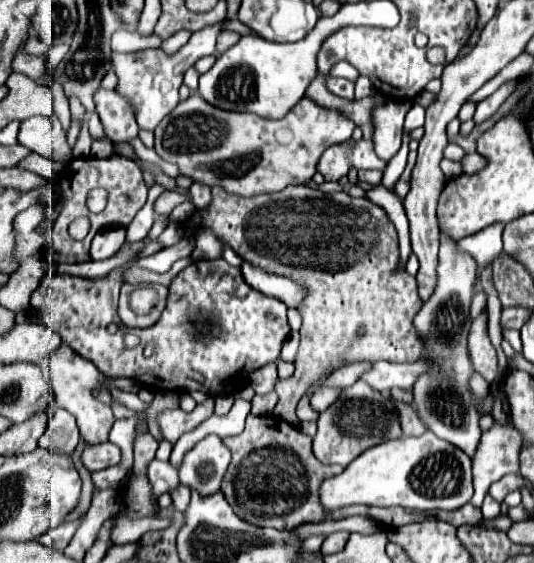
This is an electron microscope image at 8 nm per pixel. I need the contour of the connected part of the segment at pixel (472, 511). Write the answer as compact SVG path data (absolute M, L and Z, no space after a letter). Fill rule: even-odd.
M466 504L464 508L458 508L454 512L446 512L446 522L450 522L456 528L462 526L462 524L478 526L478 524L482 524L482 512L480 512L480 508L474 508L472 504Z

